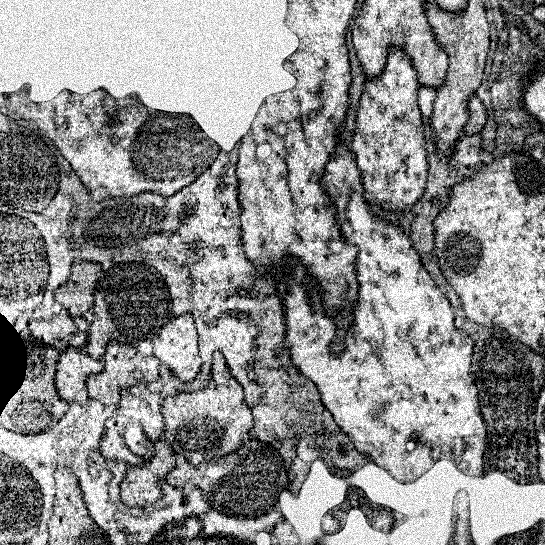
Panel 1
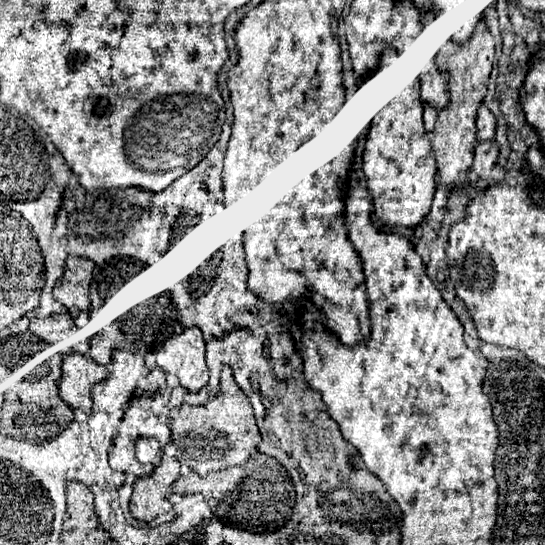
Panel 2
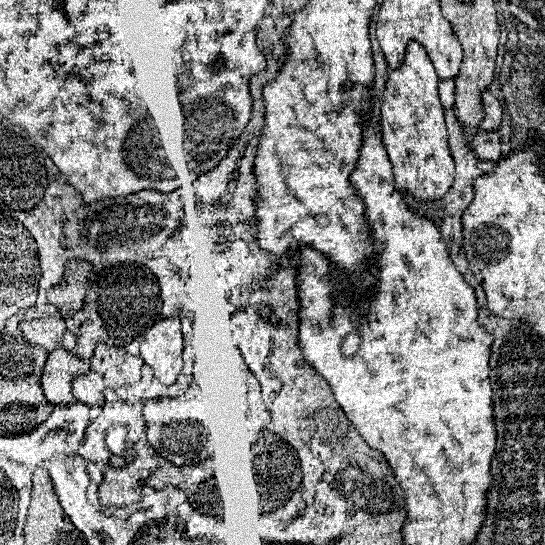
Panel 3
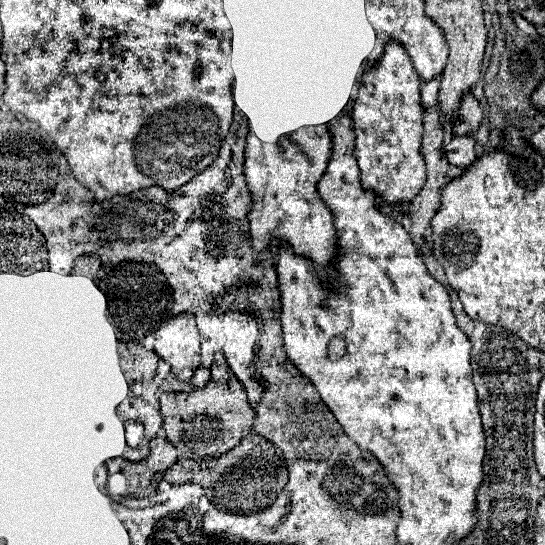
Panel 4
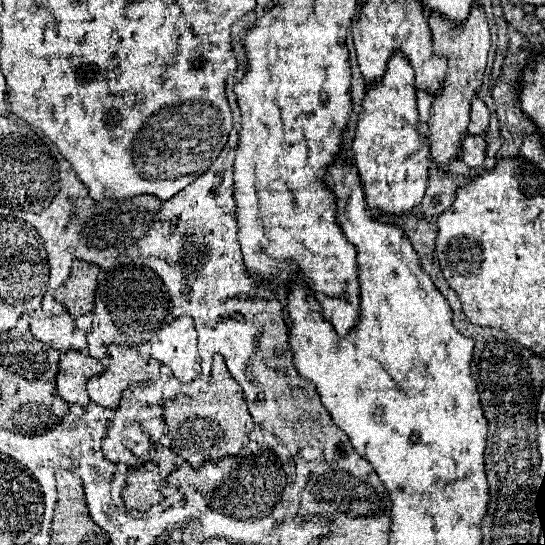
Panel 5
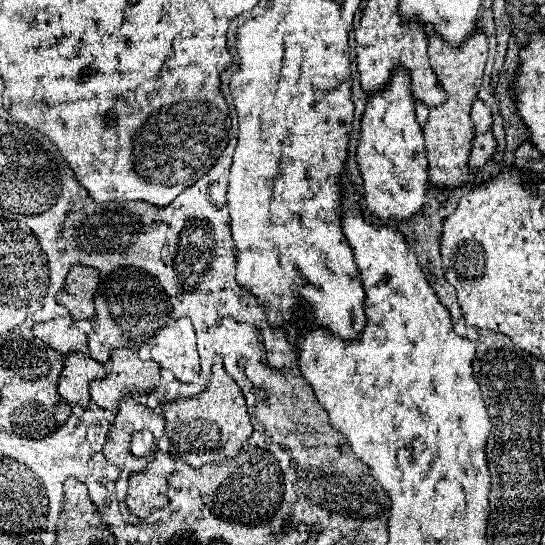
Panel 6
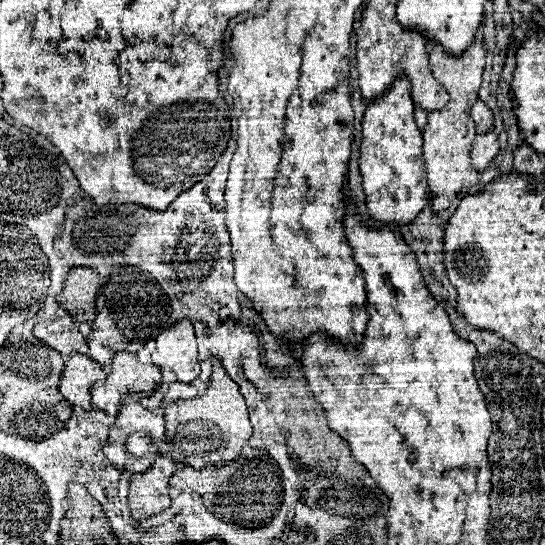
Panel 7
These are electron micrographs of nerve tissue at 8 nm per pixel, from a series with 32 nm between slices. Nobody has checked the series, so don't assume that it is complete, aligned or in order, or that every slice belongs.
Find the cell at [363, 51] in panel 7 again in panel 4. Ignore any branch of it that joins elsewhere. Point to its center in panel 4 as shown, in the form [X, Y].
[392, 8]

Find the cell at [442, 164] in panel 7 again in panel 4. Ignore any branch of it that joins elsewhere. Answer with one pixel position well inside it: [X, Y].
[461, 17]

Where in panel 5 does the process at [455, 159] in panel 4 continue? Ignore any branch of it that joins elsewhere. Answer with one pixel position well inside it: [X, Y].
[474, 147]

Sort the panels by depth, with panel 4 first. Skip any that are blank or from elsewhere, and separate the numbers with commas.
4, 3, 1, 5, 2, 6, 7

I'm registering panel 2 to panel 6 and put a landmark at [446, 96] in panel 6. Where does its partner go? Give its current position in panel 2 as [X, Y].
[452, 103]

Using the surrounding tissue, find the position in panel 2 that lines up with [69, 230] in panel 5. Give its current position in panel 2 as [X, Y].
[61, 220]

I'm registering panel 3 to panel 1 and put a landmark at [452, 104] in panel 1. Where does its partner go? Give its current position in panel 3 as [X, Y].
[470, 101]

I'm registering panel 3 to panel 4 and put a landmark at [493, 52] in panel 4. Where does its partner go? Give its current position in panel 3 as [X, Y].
[504, 50]

